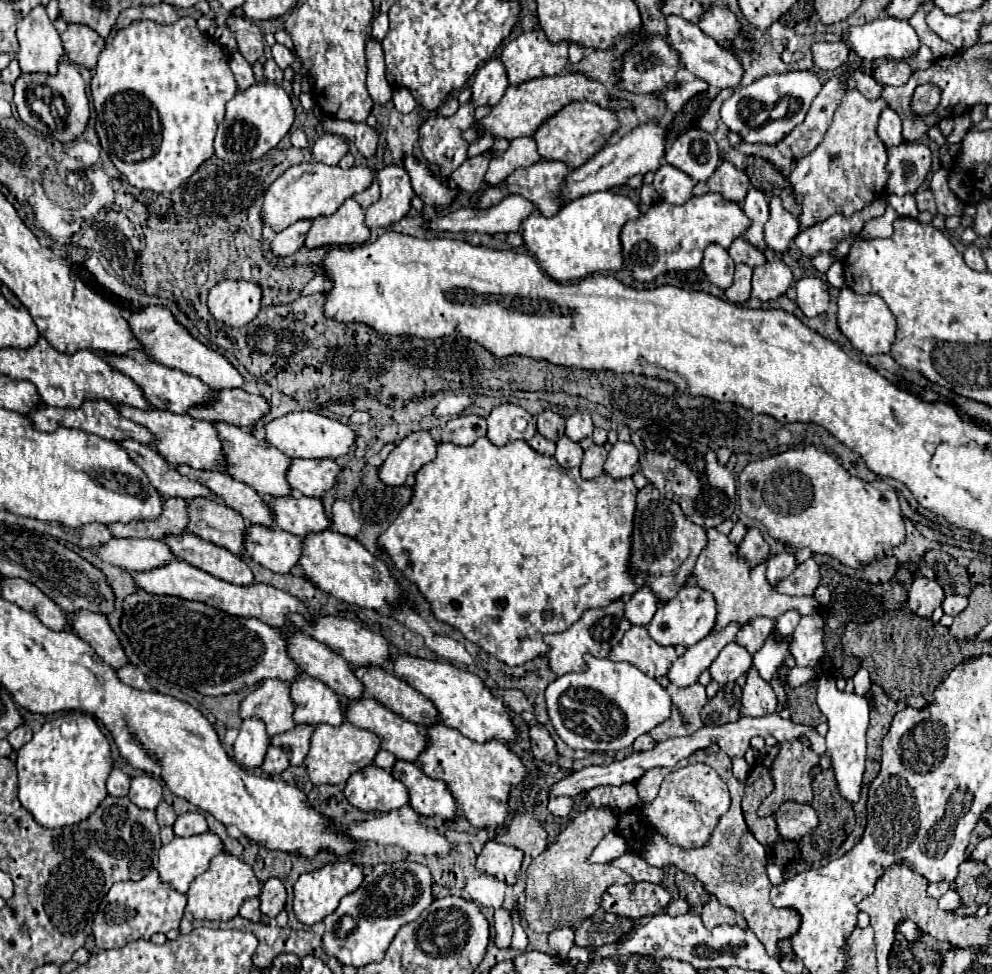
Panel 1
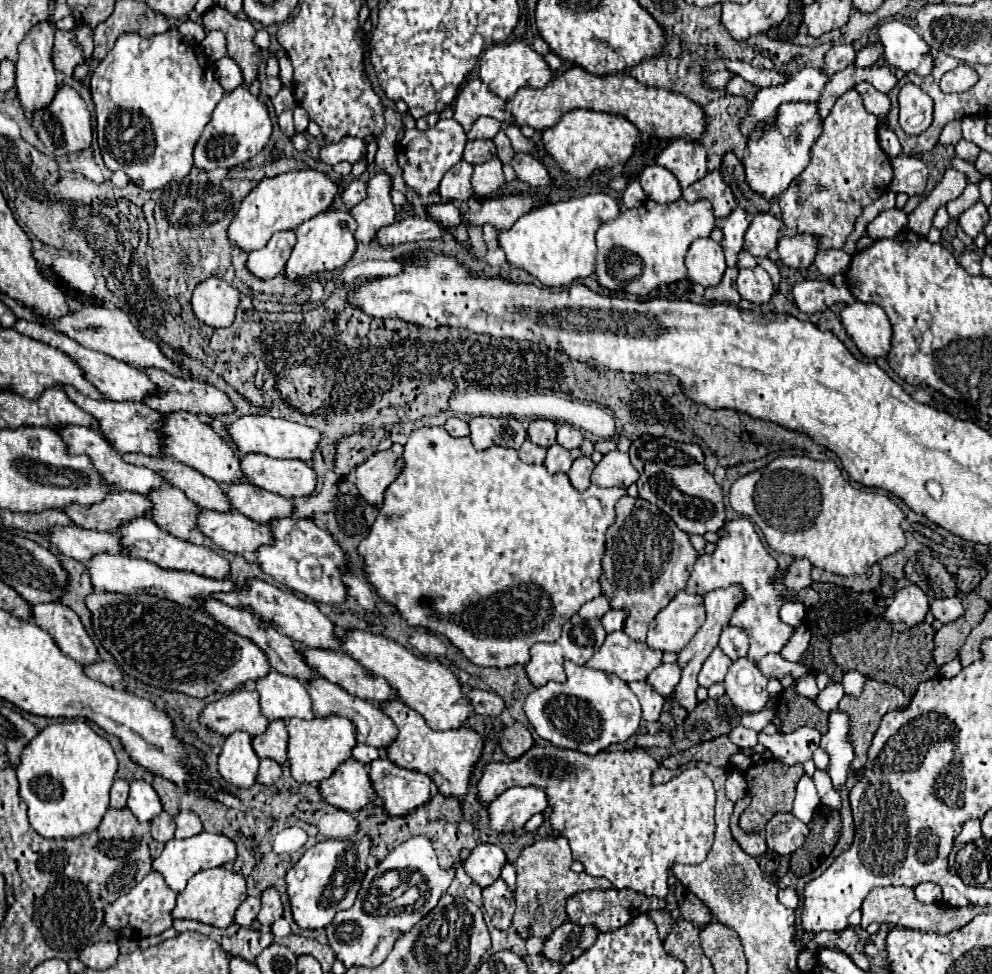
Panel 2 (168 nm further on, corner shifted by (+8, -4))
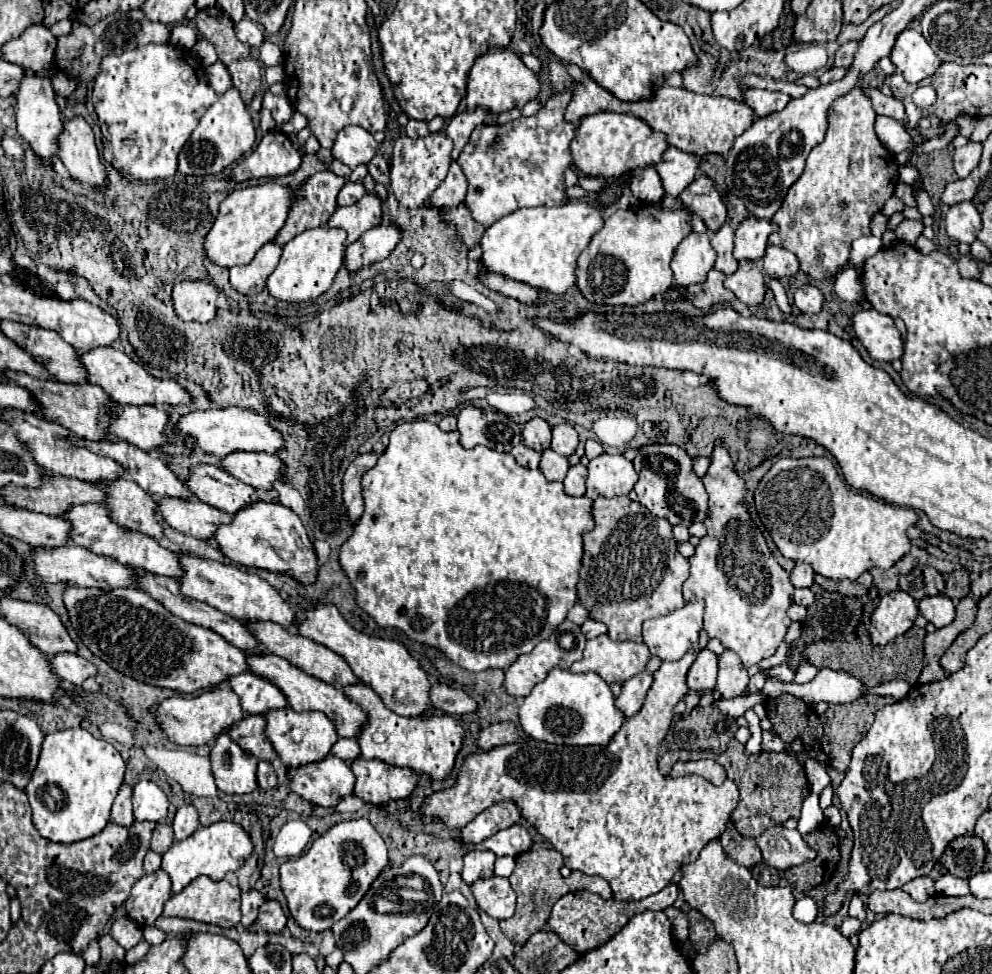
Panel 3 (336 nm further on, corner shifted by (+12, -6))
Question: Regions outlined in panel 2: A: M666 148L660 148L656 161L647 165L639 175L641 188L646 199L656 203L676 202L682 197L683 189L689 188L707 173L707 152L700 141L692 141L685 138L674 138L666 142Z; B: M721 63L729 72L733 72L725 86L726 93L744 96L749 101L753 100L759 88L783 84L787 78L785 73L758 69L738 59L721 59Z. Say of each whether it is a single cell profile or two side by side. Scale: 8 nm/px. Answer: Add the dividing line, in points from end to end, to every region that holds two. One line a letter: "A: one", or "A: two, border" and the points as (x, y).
A: two, border (654, 162), (665, 167), (675, 177), (682, 189)
B: two, border (733, 74), (737, 73), (753, 85), (759, 87)

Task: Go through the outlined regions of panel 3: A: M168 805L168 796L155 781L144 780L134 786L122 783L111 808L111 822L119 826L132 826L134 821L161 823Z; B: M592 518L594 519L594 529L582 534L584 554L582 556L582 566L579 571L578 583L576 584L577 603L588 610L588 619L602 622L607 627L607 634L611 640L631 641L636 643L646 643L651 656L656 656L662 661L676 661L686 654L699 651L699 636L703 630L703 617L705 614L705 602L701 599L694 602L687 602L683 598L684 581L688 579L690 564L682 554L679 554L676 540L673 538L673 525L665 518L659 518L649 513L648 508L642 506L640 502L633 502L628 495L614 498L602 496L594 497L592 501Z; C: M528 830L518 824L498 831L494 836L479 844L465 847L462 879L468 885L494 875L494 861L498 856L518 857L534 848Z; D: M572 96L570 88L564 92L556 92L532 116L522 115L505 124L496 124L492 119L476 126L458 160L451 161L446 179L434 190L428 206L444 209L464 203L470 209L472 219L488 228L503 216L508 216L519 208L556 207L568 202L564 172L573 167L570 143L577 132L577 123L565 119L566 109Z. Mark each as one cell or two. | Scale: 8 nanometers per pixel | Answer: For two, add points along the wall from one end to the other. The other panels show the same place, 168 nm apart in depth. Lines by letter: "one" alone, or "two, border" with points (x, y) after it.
A: two, border (133, 786), (131, 804), (135, 820)
B: two, border (687, 603), (678, 609), (673, 609), (669, 613), (648, 618), (642, 624), (643, 642)
C: two, border (465, 851), (486, 848), (496, 857)
D: two, border (456, 161), (467, 181), (463, 202)

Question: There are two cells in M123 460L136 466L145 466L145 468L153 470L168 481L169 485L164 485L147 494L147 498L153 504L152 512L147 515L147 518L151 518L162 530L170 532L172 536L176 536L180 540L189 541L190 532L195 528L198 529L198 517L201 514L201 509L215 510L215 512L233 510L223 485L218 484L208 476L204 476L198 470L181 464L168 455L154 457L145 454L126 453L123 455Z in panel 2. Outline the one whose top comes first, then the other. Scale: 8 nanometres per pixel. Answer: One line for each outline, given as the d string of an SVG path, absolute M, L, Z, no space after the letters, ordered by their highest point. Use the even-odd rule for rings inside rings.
M126 453L123 455L123 460L136 466L145 466L156 474L160 474L168 481L169 485L184 492L184 495L188 496L189 500L193 500L193 503L197 504L200 509L215 510L215 512L233 510L223 485L168 455L154 457Z
M164 485L149 492L147 498L153 504L152 512L147 518L151 518L172 536L189 541L190 532L198 529L198 517L201 514L199 506L172 485Z

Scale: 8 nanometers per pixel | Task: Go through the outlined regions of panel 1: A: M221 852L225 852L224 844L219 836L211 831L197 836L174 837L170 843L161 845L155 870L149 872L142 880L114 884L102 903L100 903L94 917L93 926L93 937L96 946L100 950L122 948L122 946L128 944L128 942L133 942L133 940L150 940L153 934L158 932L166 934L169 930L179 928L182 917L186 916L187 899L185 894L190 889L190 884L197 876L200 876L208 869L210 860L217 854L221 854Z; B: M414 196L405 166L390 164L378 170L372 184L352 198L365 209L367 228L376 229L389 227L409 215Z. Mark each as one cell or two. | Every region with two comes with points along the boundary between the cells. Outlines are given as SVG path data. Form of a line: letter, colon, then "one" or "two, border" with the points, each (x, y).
A: two, border (155, 868), (157, 874), (164, 881), (167, 881), (177, 891), (184, 894)
B: two, border (376, 178), (379, 198), (364, 208)

